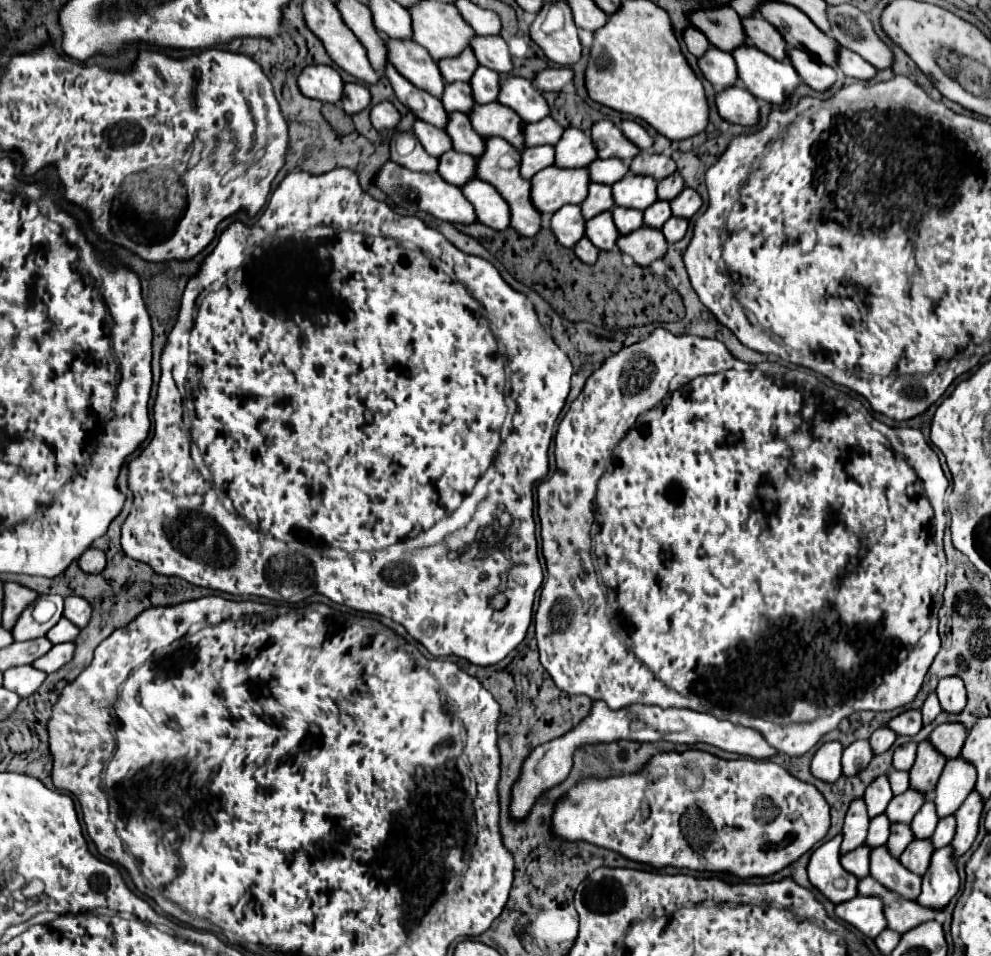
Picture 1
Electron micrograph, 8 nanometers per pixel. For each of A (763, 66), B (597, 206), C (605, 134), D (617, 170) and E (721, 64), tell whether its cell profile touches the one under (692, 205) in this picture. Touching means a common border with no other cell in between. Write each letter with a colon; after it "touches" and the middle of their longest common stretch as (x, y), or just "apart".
A: apart
B: apart
C: apart
D: apart
E: apart

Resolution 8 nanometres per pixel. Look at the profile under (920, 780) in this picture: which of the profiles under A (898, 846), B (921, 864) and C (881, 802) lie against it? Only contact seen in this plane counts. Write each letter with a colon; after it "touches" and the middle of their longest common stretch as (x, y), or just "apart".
A: apart
B: apart
C: apart

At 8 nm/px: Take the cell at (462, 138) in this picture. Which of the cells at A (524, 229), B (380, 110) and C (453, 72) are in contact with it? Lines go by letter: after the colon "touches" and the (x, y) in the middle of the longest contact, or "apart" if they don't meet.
A: touches (484, 150)
B: apart
C: apart

